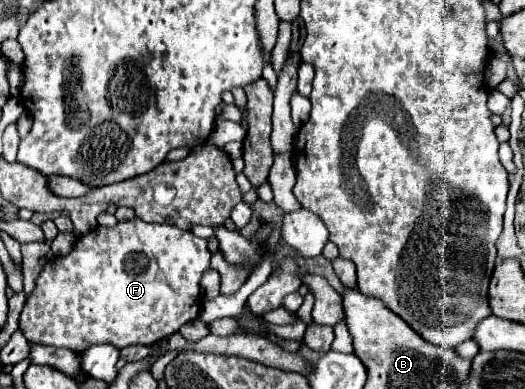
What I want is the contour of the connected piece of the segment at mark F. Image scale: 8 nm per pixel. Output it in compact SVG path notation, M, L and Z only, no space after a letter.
M133 218L119 222L115 228L97 226L85 238L79 238L75 248L61 258L51 258L39 278L33 294L27 298L19 324L29 342L63 346L75 352L87 344L113 344L125 348L131 344L153 344L163 340L191 320L201 310L201 276L209 268L211 252L207 240L197 238L193 232L169 226L143 222Z

